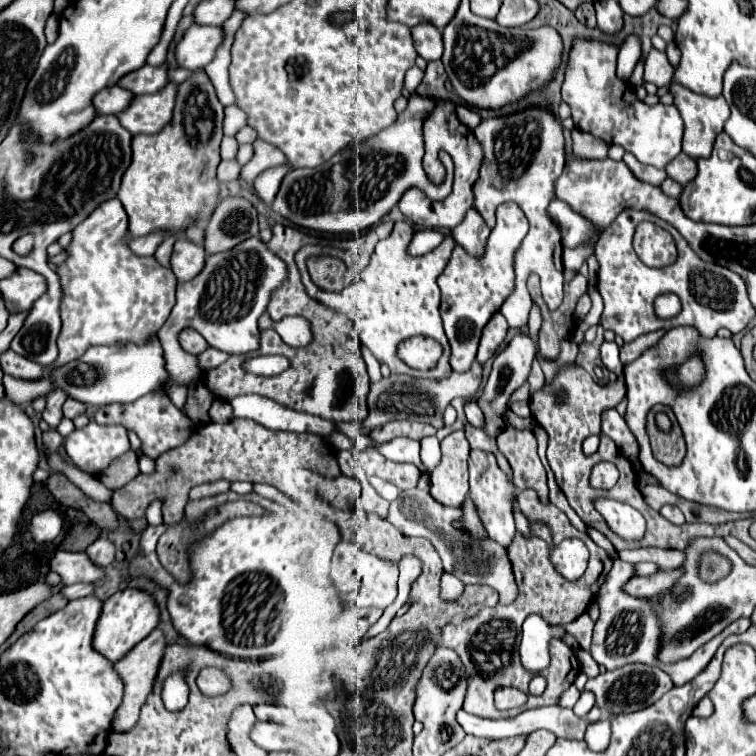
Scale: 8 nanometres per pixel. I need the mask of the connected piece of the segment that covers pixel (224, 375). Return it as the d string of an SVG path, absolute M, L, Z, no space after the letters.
M277 223L273 227L273 237L267 243L269 251L273 251L279 259L287 263L287 279L281 289L273 291L273 297L269 301L269 315L273 321L281 321L283 317L289 315L299 315L305 317L311 323L313 340L305 347L289 347L283 343L279 333L271 327L261 331L261 347L253 355L283 355L289 359L289 367L273 377L263 377L263 375L253 375L243 369L241 357L229 357L223 365L217 369L211 369L205 373L205 383L213 391L215 397L219 399L231 399L237 395L249 395L257 393L263 397L269 397L289 409L295 411L305 411L335 423L341 421L363 421L367 417L367 393L369 393L369 375L367 367L361 355L361 341L353 335L353 329L349 325L349 319L317 299L309 297L303 283L297 265L293 261L295 253L305 247L305 245L321 245L323 239L301 233L295 227L285 227Z

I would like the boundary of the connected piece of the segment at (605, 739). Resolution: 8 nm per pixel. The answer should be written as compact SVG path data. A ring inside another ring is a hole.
M601 719L597 723L591 723L585 733L585 743L593 751L605 751L609 747L609 737L611 737L611 725L609 719Z

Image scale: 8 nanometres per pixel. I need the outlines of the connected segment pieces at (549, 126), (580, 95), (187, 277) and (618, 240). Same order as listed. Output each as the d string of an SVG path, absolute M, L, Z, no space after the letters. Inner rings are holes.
M527 109L511 117L491 117L481 121L473 129L477 141L485 151L485 161L479 169L479 179L473 185L473 207L481 213L483 221L493 229L495 209L501 203L517 203L527 221L529 233L513 257L515 269L515 289L505 299L501 313L507 319L509 327L521 329L529 321L531 297L527 293L527 275L537 273L541 279L541 295L549 307L555 311L563 301L563 265L561 265L561 233L557 223L549 217L549 201L555 199L555 181L563 173L565 153L563 153L563 127L561 123L545 109Z
M575 41L563 81L563 101L571 107L575 127L605 143L621 145L641 163L663 169L681 153L683 119L675 105L645 105L637 99L629 83L615 75L619 49L601 41Z
M179 239L171 255L171 271L179 281L191 281L205 267L205 251L189 239Z
M625 209L621 215L617 215L617 219L603 231L603 235L597 241L597 253L595 253L599 263L597 289L605 303L605 311L601 315L603 329L613 331L625 343L637 339L639 335L657 329L673 329L679 325L693 325L705 337L713 337L721 327L727 327L733 335L743 331L749 325L749 321L755 317L755 307L749 301L745 281L741 281L741 277L737 277L737 273L733 273L731 269L701 261L701 257L693 253L689 243L671 225L669 225L669 233L677 241L677 261L663 269L651 269L643 265L631 247L635 227L641 221L651 221L657 225L655 215L645 211ZM661 293L679 295L681 311L677 317L659 319L655 315L653 301Z

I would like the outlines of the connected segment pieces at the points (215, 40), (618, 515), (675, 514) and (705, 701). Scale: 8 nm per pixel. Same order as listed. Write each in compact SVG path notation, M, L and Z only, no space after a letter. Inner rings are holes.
M191 25L175 45L177 65L183 69L203 69L215 57L215 49L223 39L221 27Z
M595 499L595 509L601 513L609 529L625 541L639 541L645 533L645 519L637 509L615 499Z
M673 505L661 507L661 515L665 515L665 517L667 517L671 523L675 523L675 525L683 525L683 523L685 523L685 517L683 517L681 509L677 509L677 507L673 507Z
M703 697L703 699L697 703L697 707L693 709L693 715L695 715L695 717L709 717L711 713L713 713L713 703L711 703L709 697Z

